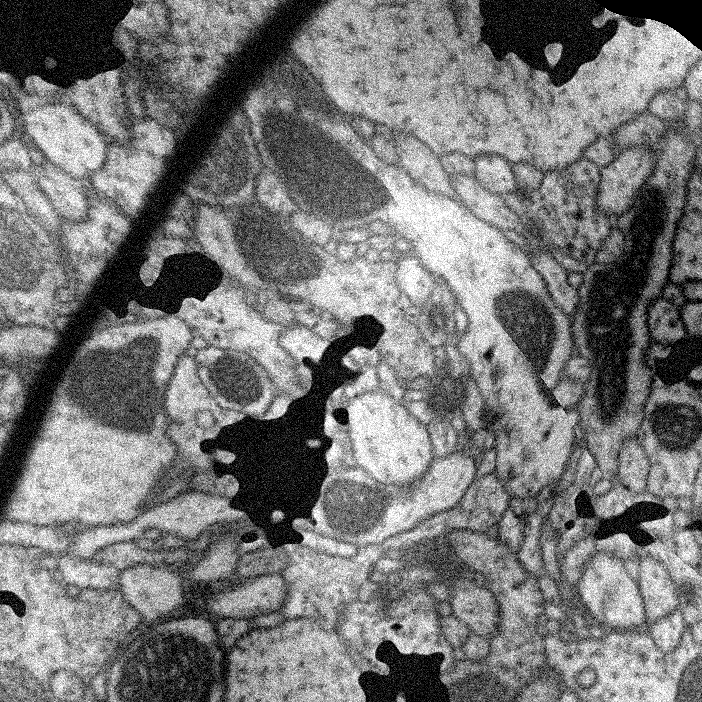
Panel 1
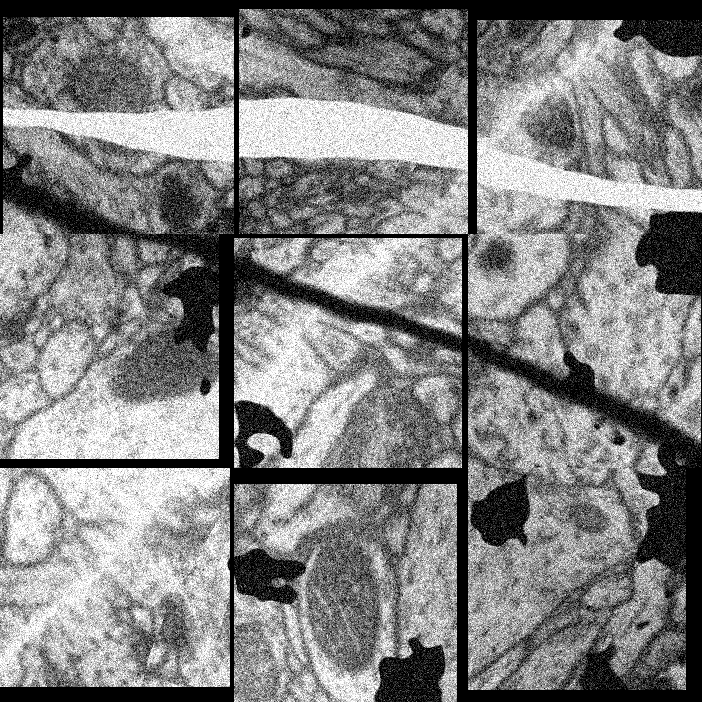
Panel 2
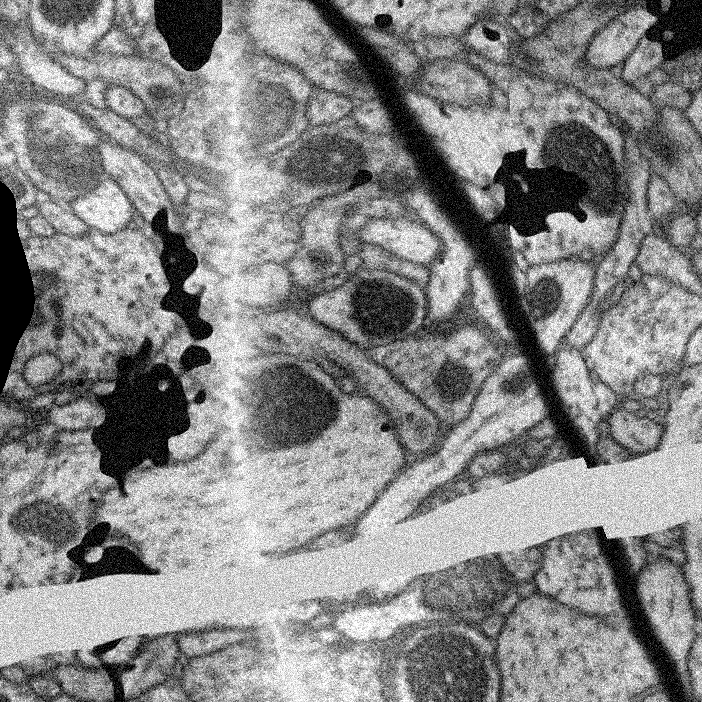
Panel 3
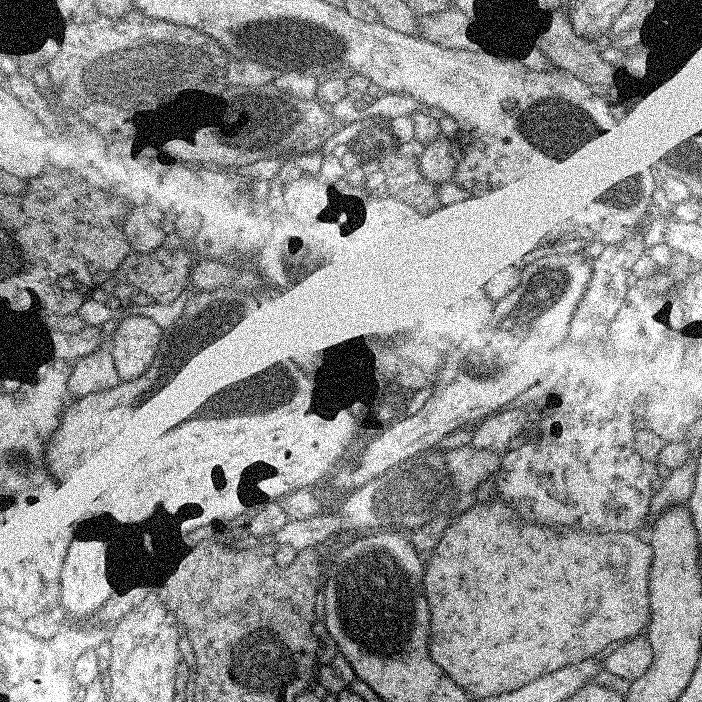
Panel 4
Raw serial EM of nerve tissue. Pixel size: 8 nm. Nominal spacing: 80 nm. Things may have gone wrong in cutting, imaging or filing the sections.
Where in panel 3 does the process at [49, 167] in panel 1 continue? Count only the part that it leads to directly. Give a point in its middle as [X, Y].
[69, 225]

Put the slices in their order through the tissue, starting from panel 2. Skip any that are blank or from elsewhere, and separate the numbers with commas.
2, 3, 4, 1

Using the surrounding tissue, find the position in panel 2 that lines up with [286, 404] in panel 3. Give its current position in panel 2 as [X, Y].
[163, 356]

